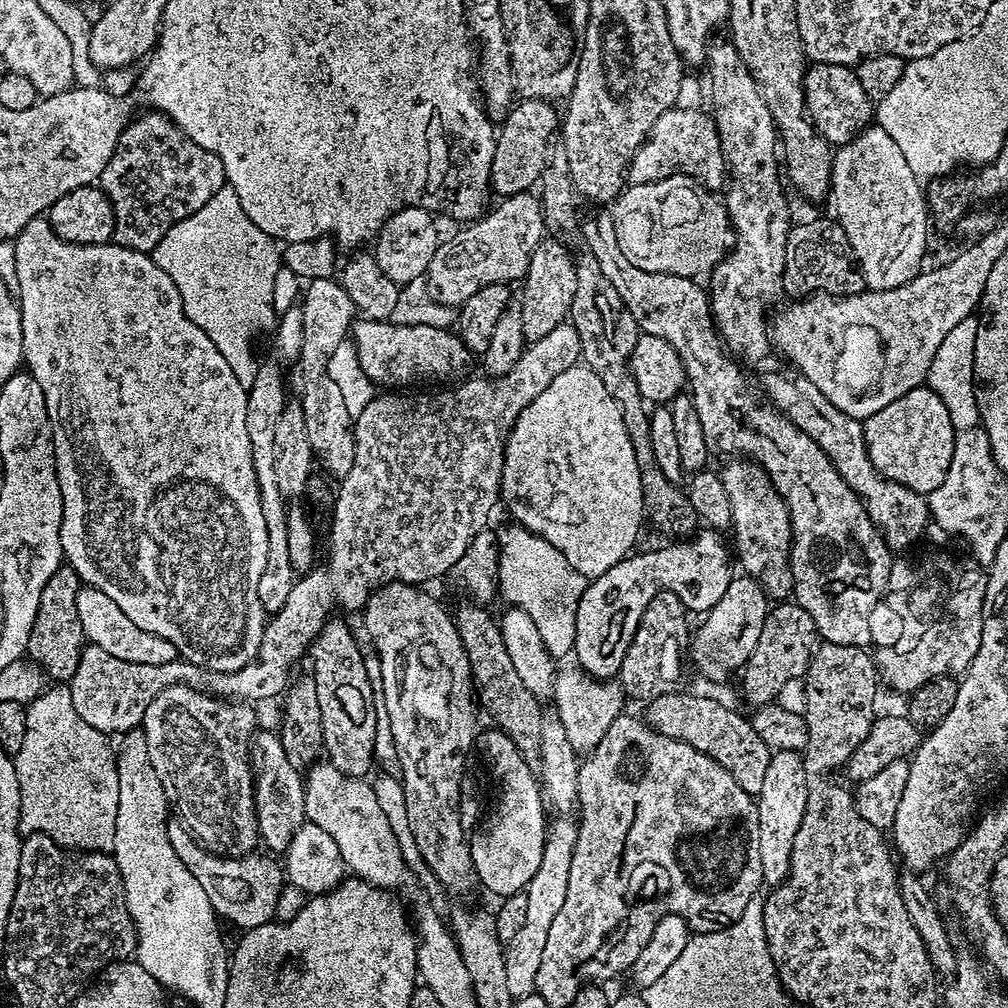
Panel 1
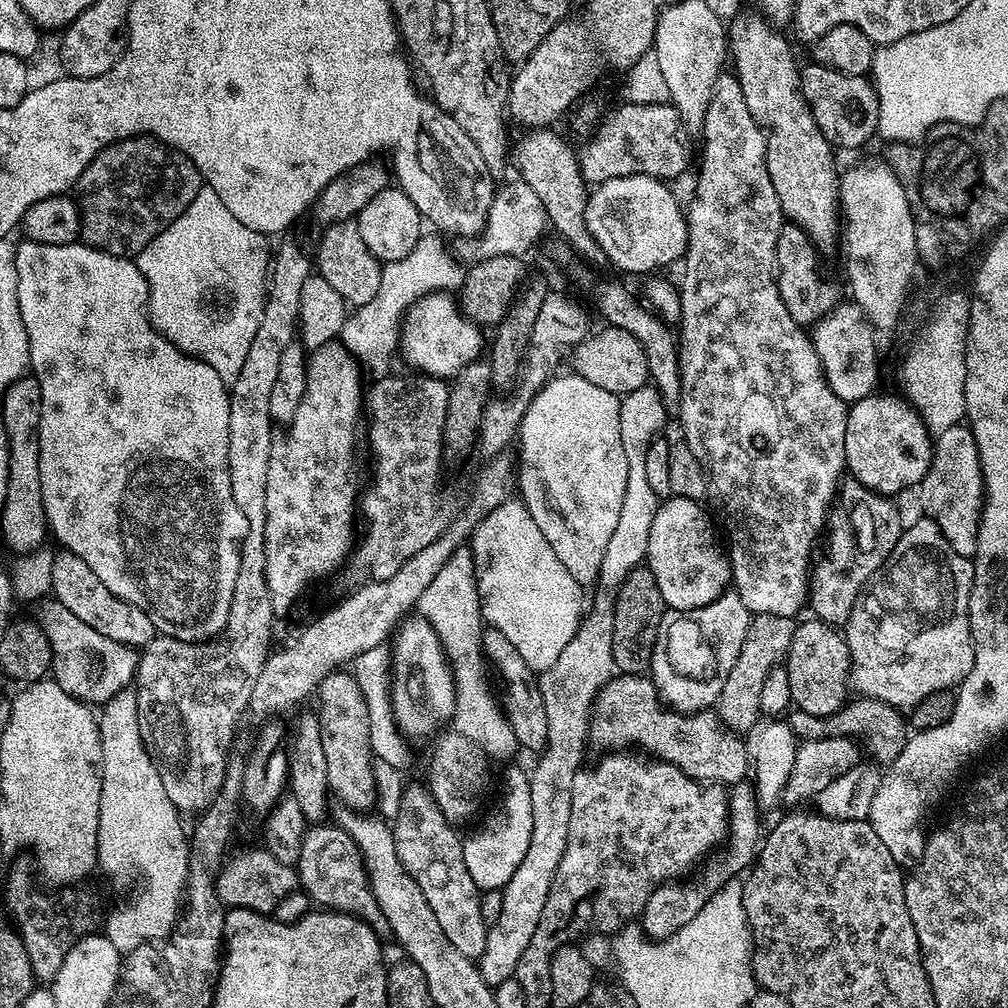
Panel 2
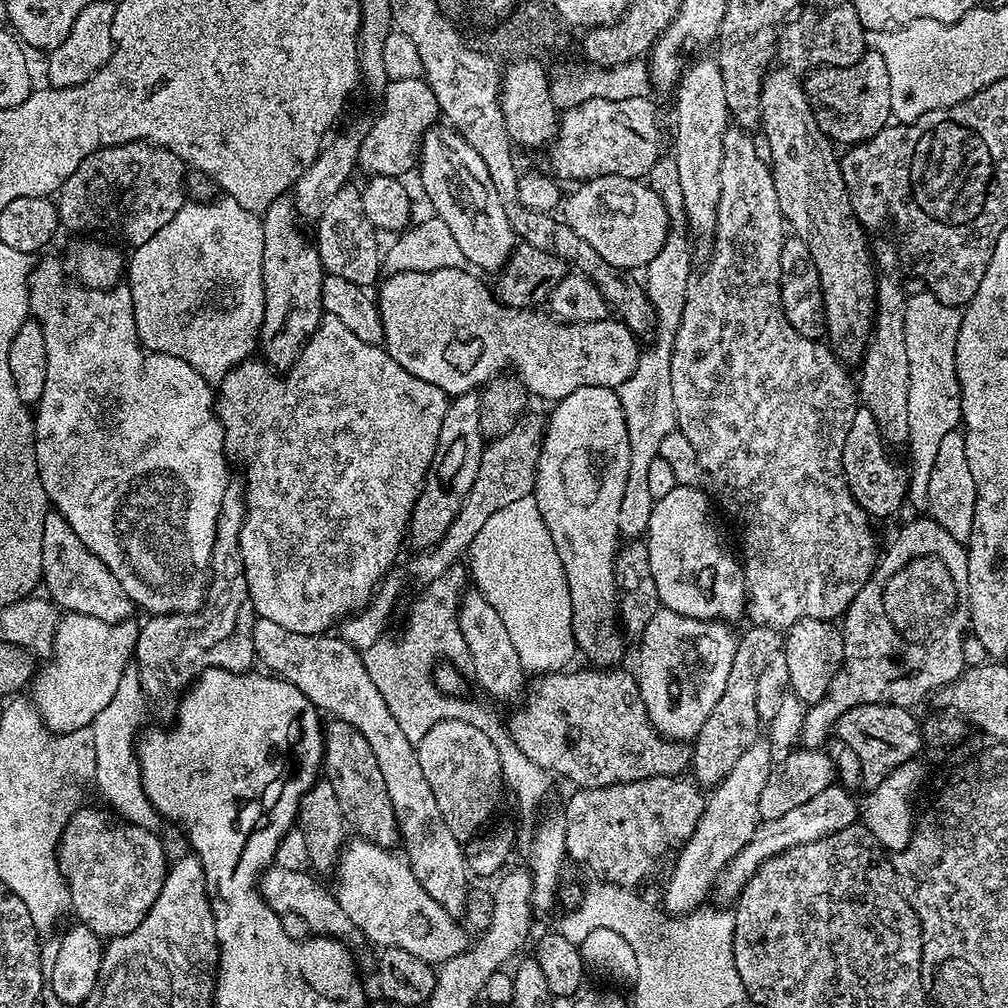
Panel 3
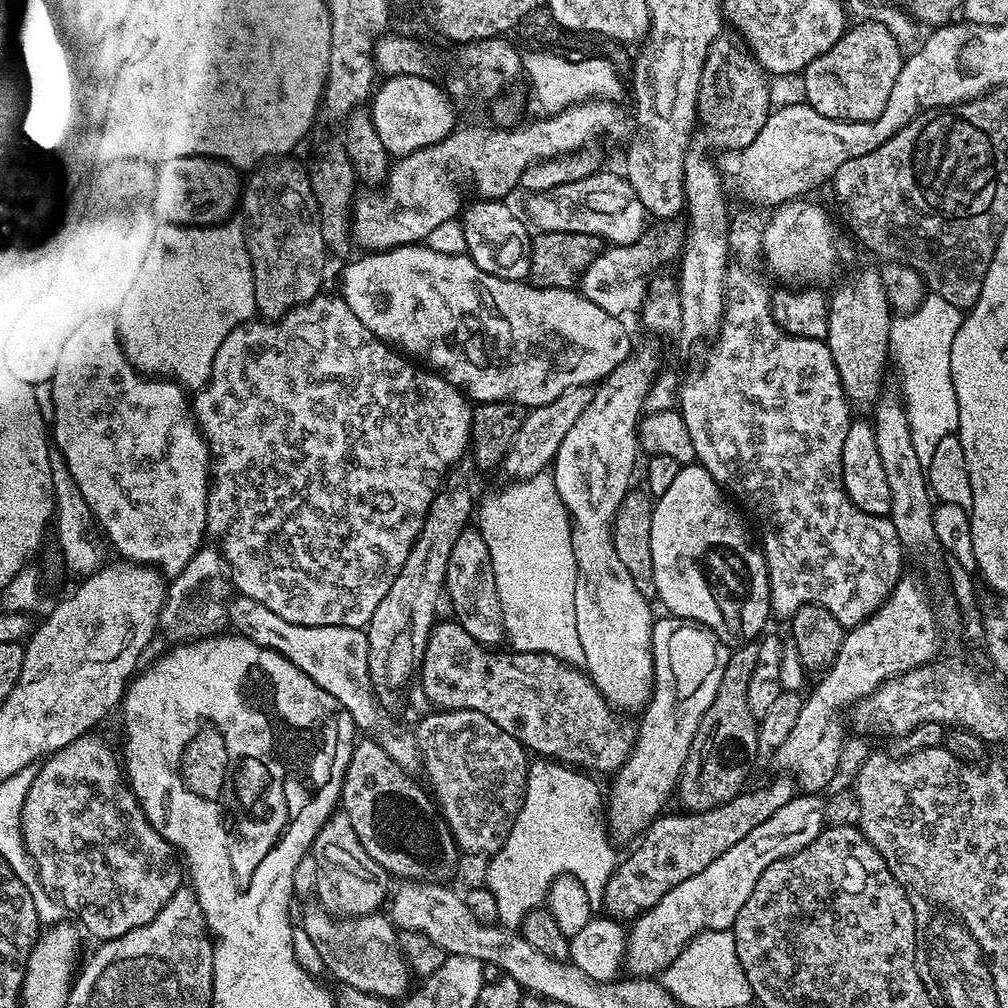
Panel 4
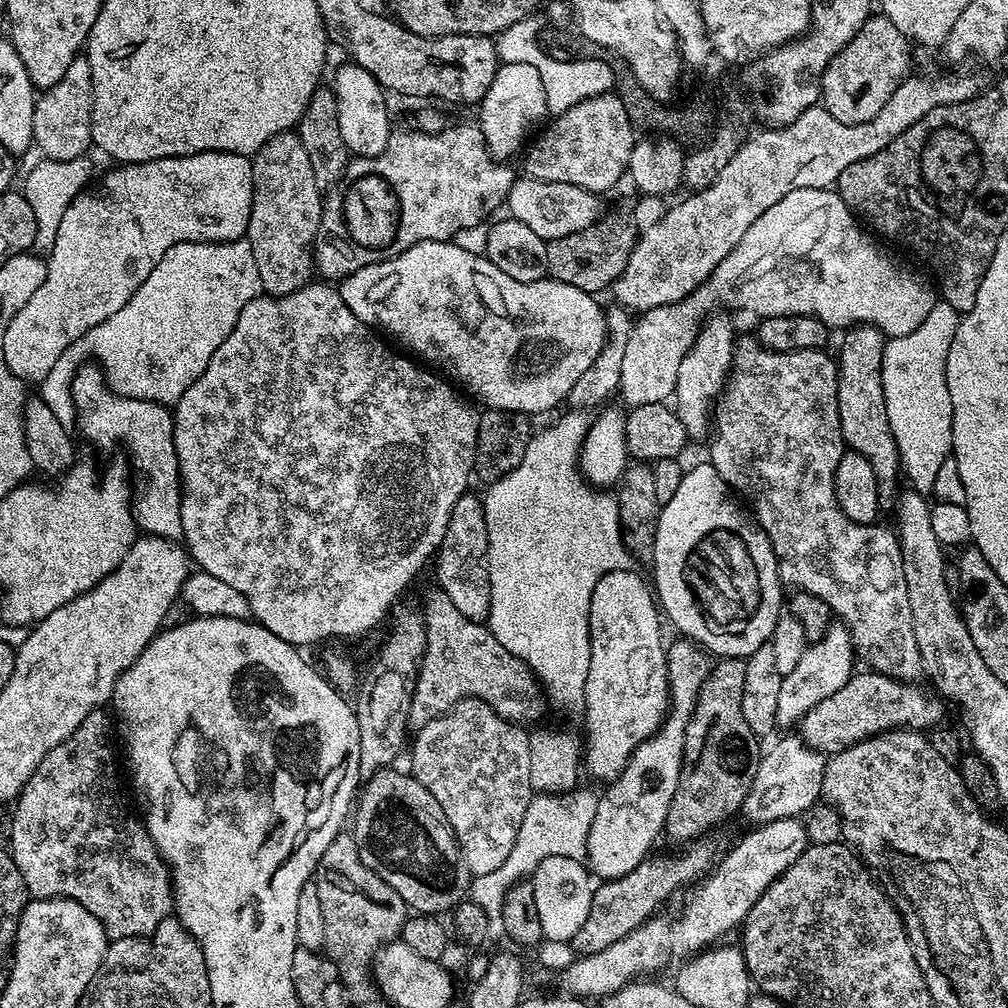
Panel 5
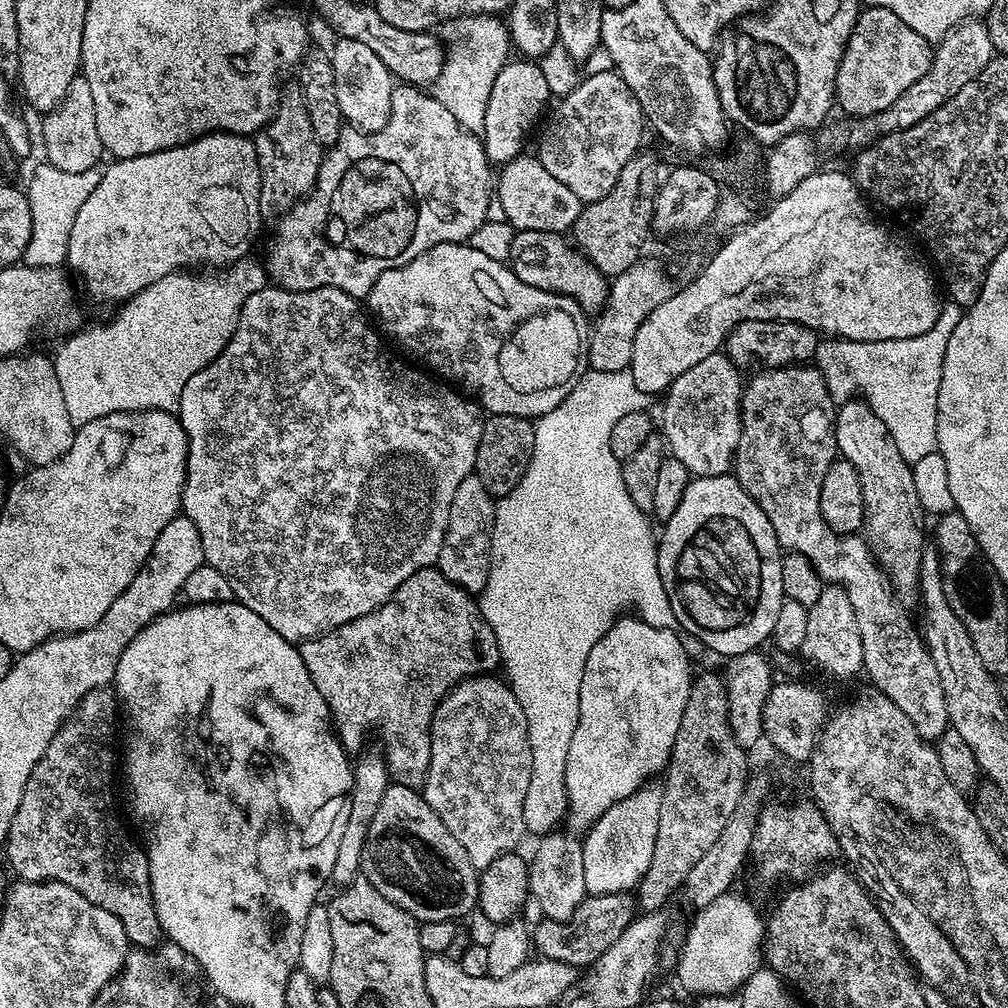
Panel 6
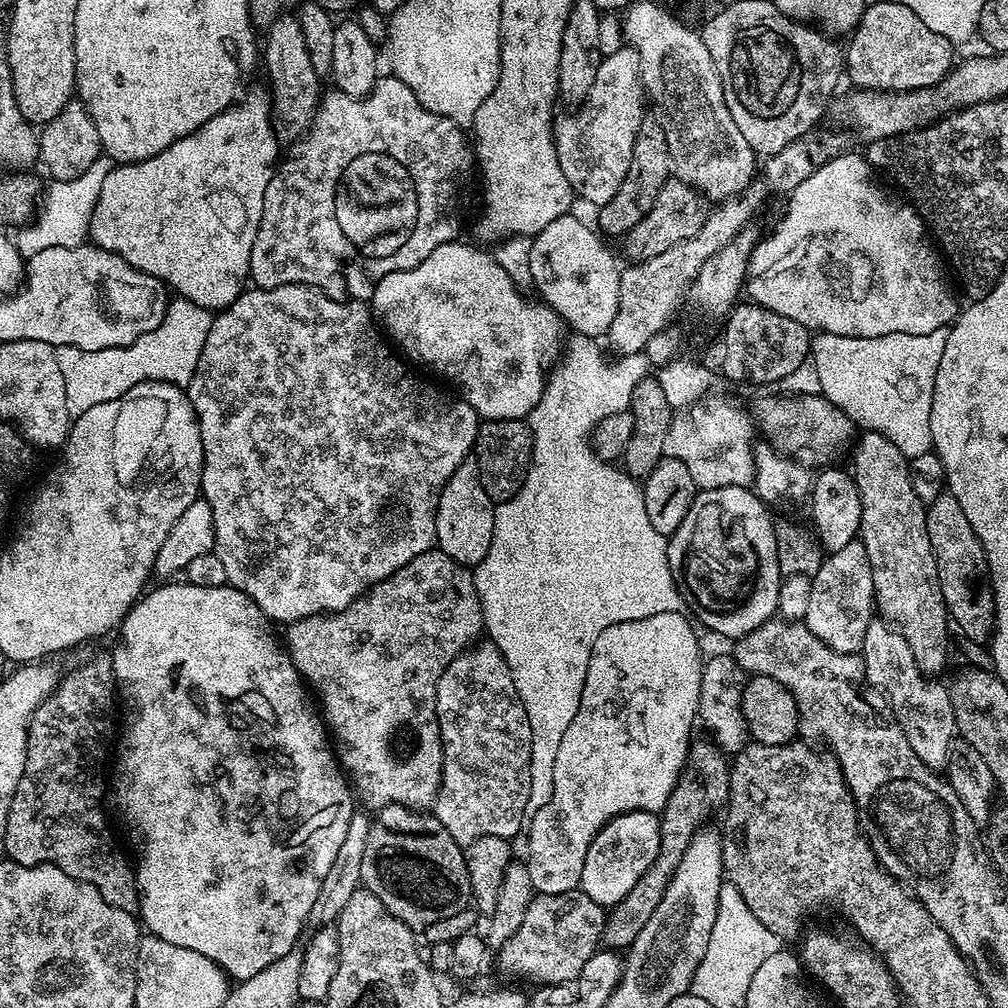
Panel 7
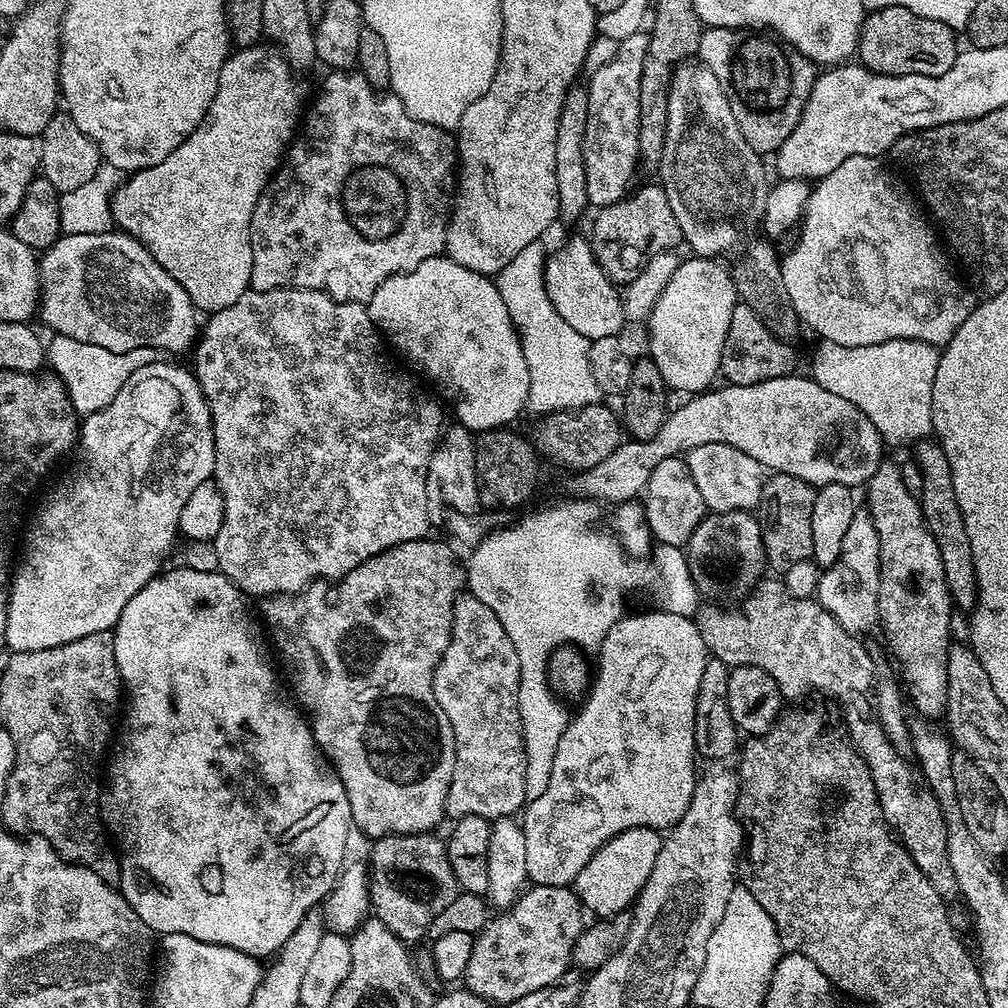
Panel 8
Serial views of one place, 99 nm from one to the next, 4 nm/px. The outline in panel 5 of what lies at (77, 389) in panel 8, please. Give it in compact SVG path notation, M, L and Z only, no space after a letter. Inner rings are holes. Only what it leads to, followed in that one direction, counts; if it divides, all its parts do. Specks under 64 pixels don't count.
M247 238L231 240L225 244L175 244L170 246L170 250L166 250L166 254L162 254L162 262L158 262L158 266L154 266L154 270L150 270L150 278L146 278L146 282L142 282L142 286L138 286L138 290L134 290L130 302L126 302L126 306L122 306L122 310L118 310L118 314L110 314L110 318L106 318L106 322L94 326L85 336L78 338L64 351L62 358L58 358L58 362L54 362L54 370L50 370L50 374L42 382L42 388L44 388L42 399L48 403L50 410L54 410L54 414L59 417L62 426L71 429L78 420L78 409L72 398L72 380L75 379L81 365L88 360L87 356L93 356L92 360L103 372L108 387L116 395L125 396L130 400L149 400L151 403L165 406L175 405L176 401L182 398L185 390L206 370L206 366L210 366L214 354L220 349L222 342L226 342L230 330L234 330L234 322L238 322L238 314L242 314L244 307L261 295L261 292L258 265L254 262L254 250L250 250L250 242Z

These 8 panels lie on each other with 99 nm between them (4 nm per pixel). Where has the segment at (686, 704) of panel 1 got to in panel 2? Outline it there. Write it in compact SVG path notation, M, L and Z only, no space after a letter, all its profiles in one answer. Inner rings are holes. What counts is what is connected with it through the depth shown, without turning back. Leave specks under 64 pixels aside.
M613 675L601 685L600 692L592 701L587 741L591 747L601 748L604 754L613 750L639 750L651 754L657 761L678 766L691 780L712 786L739 784L747 777L744 776L747 772L749 775L749 749L744 749L740 741L743 739L737 733L721 724L715 711L673 712L671 708L662 706L656 685L647 675L620 675Z

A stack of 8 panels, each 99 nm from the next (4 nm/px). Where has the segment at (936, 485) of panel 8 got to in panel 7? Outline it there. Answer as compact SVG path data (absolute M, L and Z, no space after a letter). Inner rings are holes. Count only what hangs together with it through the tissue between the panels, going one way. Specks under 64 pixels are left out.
M940 492L927 509L926 534L930 534L930 546L938 566L938 582L942 586L942 598L948 607L951 623L960 627L961 634L970 643L987 645L996 629L996 599L982 542L978 534L974 534L974 526L970 526L952 492Z

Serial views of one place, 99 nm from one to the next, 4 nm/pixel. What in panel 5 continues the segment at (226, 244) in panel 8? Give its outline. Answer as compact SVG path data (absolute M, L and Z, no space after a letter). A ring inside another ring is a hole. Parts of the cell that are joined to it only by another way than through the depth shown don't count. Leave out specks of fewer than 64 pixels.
M199 152L193 156L171 156L161 160L147 160L141 164L121 163L113 172L105 174L104 181L93 190L92 196L89 192L84 190L70 202L70 206L67 206L62 222L58 225L58 234L55 235L52 251L47 253L46 271L40 284L32 291L30 298L11 313L12 321L4 328L2 354L6 358L6 366L17 378L25 382L31 382L31 380L43 382L50 374L50 370L54 370L54 362L58 362L58 358L62 358L62 354L72 343L85 336L94 326L106 322L106 318L110 318L110 314L118 314L118 310L122 310L122 306L126 306L126 302L130 302L134 290L138 290L138 286L142 286L142 282L146 282L146 278L150 278L150 270L154 270L154 266L158 266L158 262L162 262L162 254L166 254L166 250L170 250L170 246L175 244L225 244L231 240L241 239L248 231L250 210L252 209L252 162L247 156L229 152Z

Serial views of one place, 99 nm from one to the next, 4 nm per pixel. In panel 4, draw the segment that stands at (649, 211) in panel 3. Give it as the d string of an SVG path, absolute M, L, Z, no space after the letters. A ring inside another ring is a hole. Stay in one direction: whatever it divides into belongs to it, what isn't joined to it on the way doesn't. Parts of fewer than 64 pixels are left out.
M601 170L582 178L578 182L570 182L558 186L549 192L533 192L527 197L528 199L528 216L526 220L533 229L540 232L577 232L578 234L590 234L603 238L609 245L621 246L623 244L633 244L639 240L646 231L644 223L650 220L648 211L638 200L638 194L634 194L634 186L623 175L615 176L612 172Z

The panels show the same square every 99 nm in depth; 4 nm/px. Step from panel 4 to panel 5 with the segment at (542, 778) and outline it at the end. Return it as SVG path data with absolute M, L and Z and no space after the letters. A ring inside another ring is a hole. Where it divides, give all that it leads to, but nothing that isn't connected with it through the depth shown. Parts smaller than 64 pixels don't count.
M582 788L562 793L539 793L532 798L509 857L489 874L473 877L469 884L468 898L478 903L487 916L486 938L489 941L505 937L503 900L508 888L529 877L542 858L570 857L583 861L587 857L590 825L594 820L598 800L594 792L592 794Z

